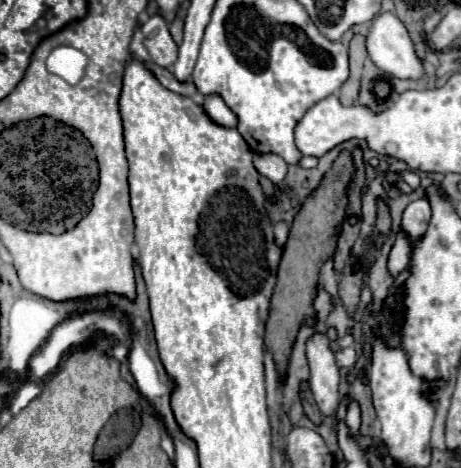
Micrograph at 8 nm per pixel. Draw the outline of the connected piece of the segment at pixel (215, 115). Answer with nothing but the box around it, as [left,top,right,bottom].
[201,94,237,128]

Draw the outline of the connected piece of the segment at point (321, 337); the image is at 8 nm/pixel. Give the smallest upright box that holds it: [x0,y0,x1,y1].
[307,334,339,418]

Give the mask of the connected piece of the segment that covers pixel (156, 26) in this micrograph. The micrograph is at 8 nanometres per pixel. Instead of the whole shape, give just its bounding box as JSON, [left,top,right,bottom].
[143,16,177,70]

